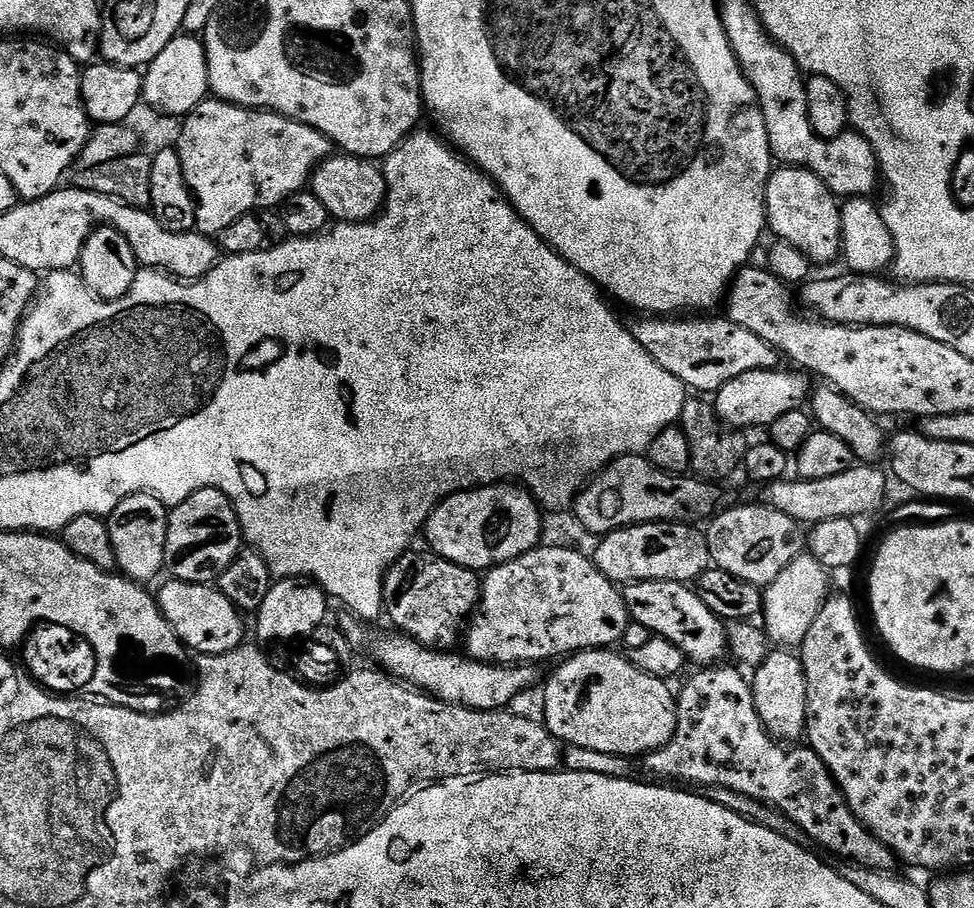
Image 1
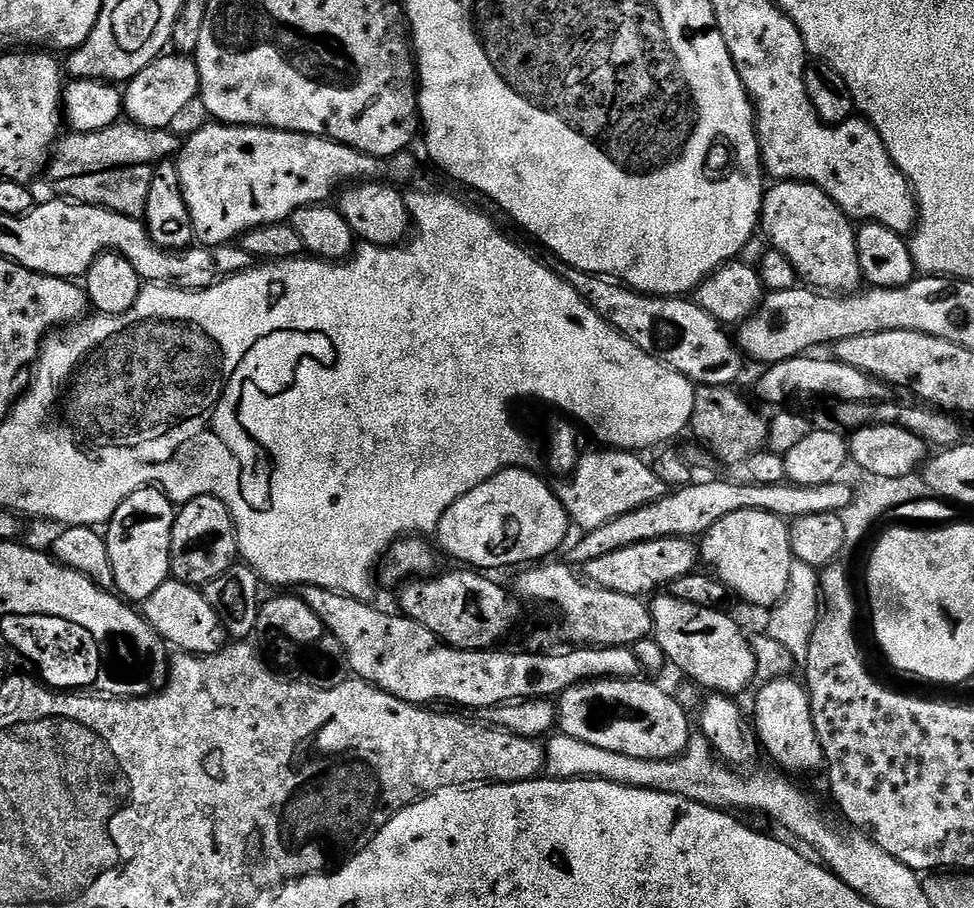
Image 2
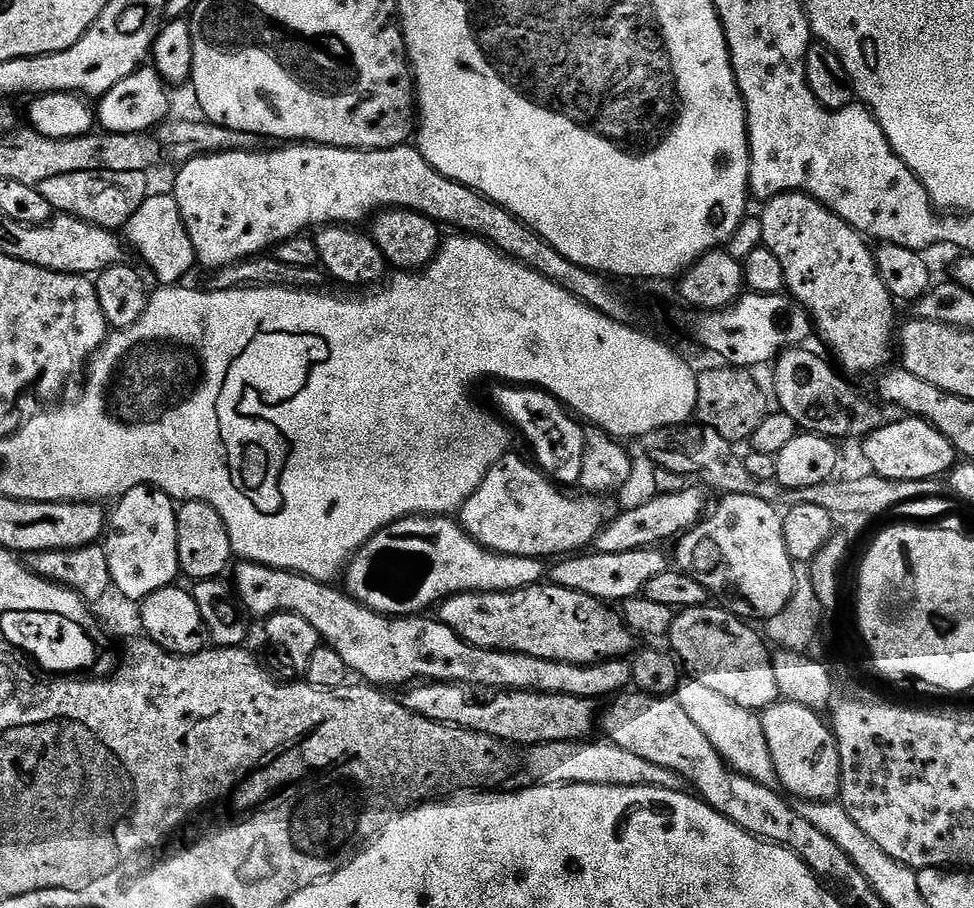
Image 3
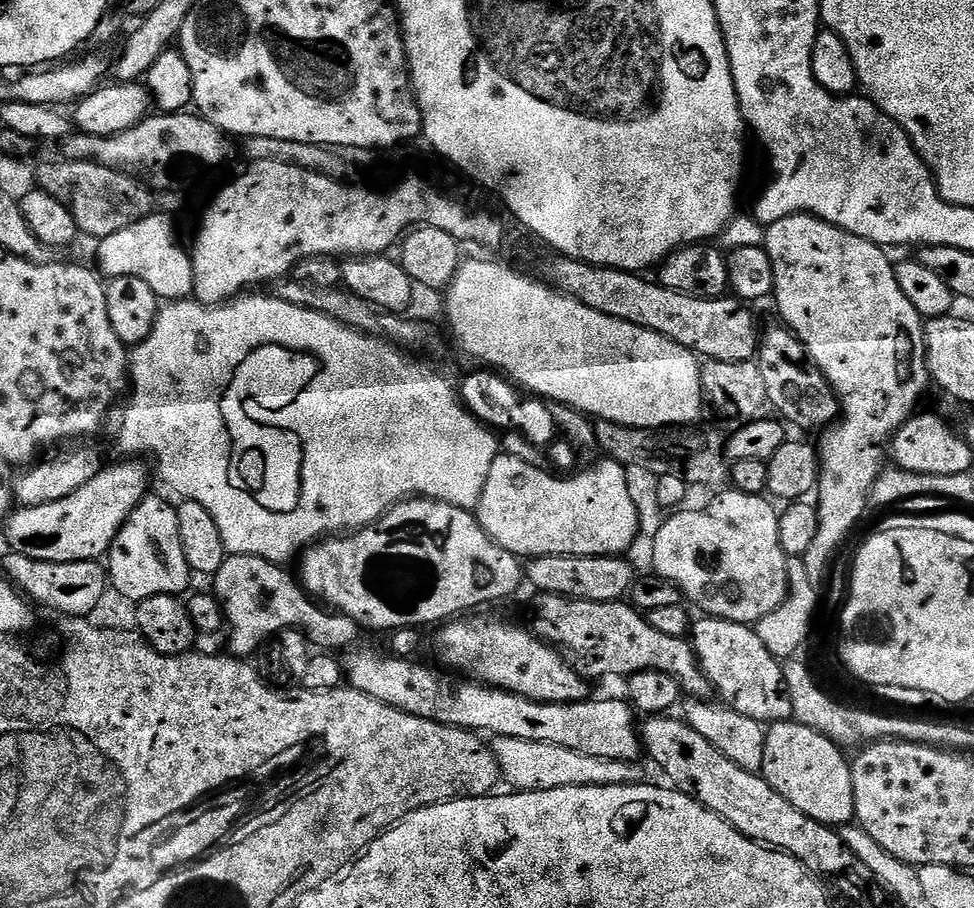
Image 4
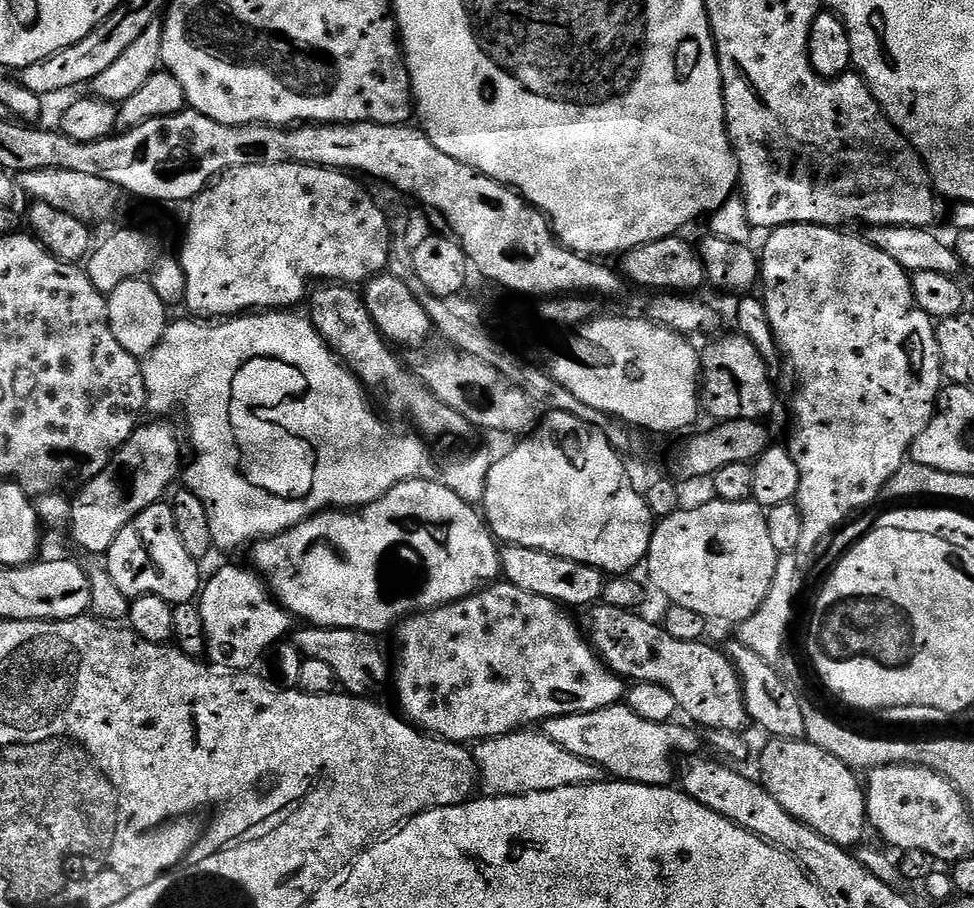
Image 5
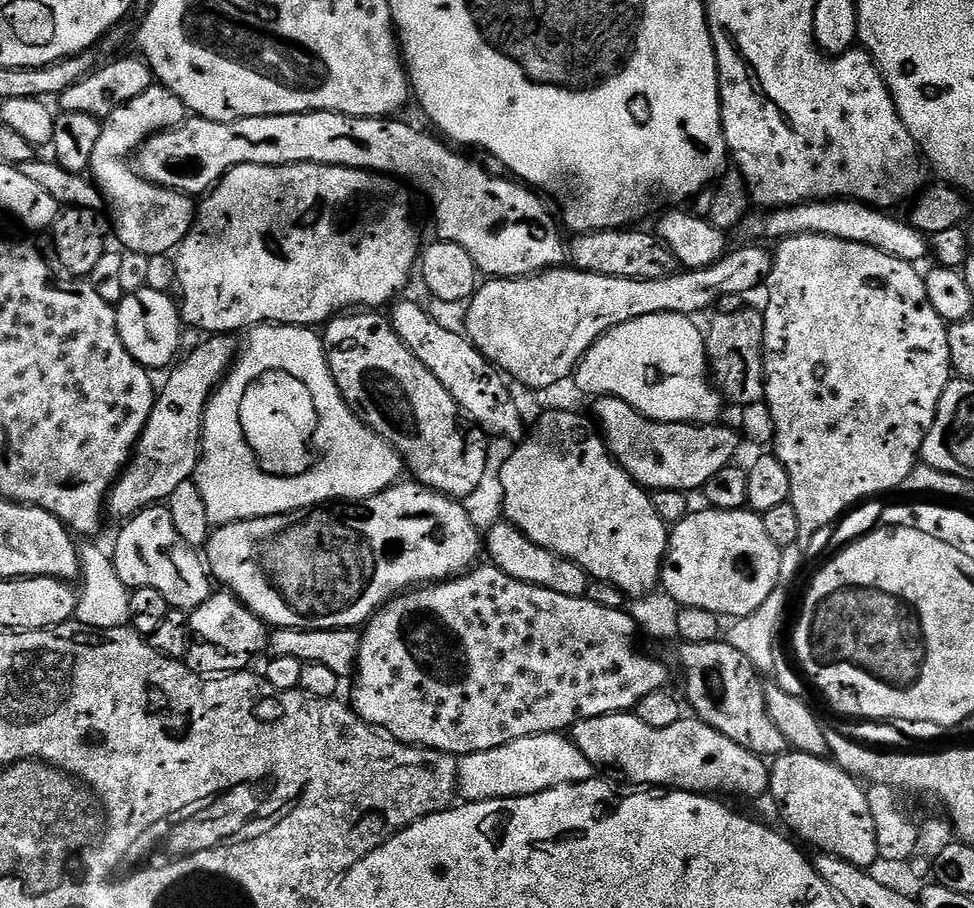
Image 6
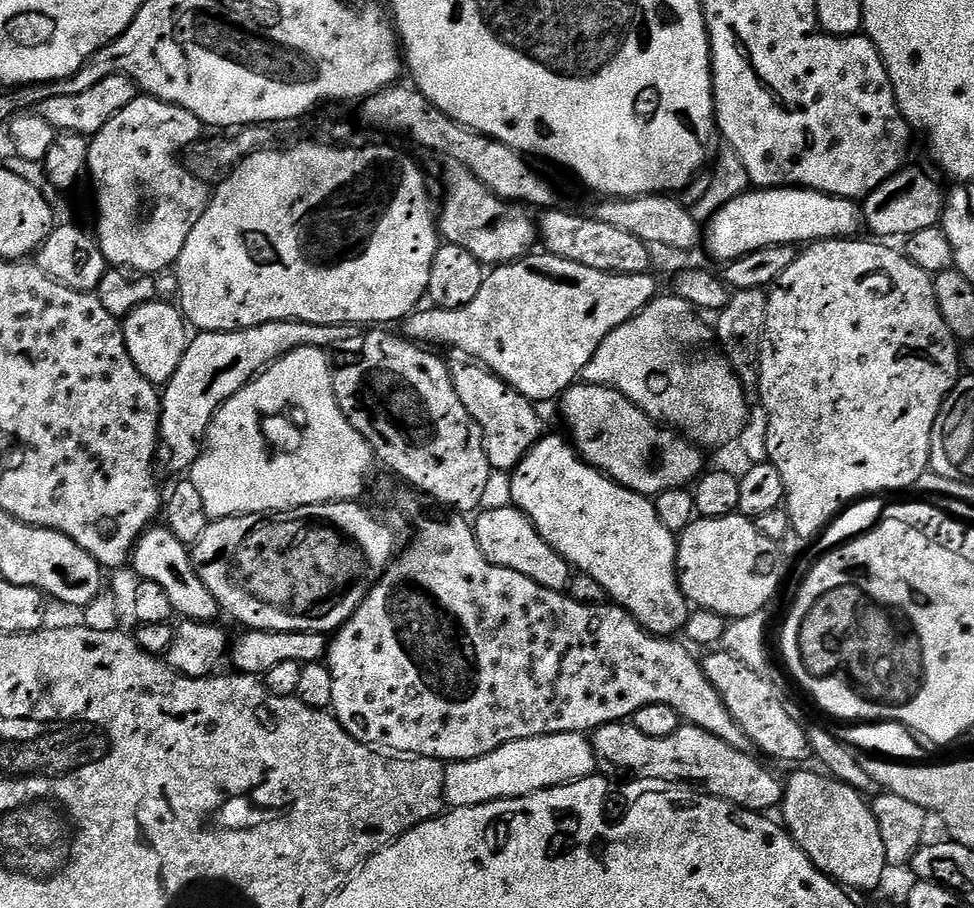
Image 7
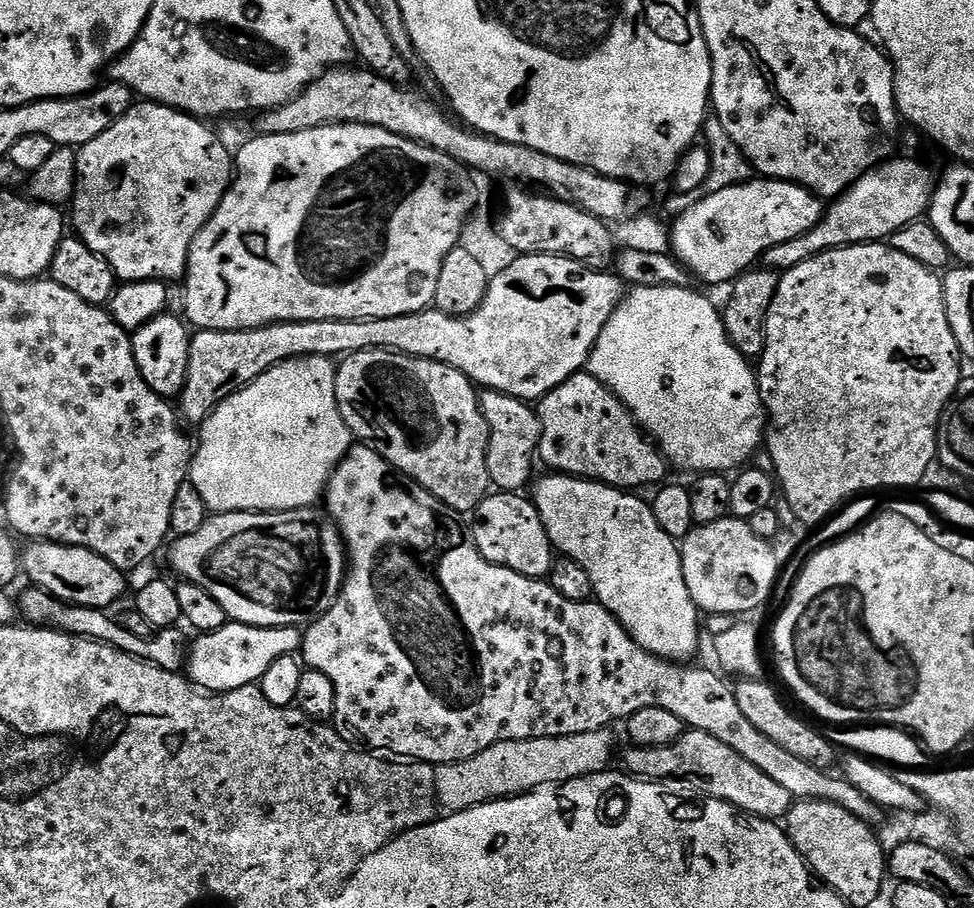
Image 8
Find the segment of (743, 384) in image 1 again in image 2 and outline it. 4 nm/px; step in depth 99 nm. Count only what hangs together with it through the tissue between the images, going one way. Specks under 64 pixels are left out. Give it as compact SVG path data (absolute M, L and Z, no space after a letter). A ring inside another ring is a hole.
M805 354L795 356L786 362L778 362L767 369L760 380L760 396L772 404L780 404L791 396L834 396L835 401L862 404L873 401L887 401L890 388L882 380L875 380L870 374L850 366L846 362L820 356L824 354Z

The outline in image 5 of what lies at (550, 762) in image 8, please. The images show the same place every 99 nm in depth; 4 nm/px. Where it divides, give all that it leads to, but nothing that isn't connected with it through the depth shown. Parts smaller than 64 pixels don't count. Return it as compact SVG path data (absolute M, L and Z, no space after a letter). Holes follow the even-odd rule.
M521 730L493 740L479 741L475 745L474 755L479 783L485 788L483 791L490 796L525 796L531 792L558 790L575 784L595 784L603 781L606 776L603 768L570 754L570 750L562 750L562 746L550 742L550 738L536 730Z

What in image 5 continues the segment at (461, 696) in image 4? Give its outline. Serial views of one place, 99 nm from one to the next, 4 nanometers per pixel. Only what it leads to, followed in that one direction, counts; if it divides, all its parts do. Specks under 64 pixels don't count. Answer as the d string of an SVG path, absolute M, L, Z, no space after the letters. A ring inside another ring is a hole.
M304 626L294 636L294 643L301 656L327 662L334 670L336 683L345 693L367 697L371 688L380 688L390 680L390 656L384 653L377 637L371 632L359 632L353 628L317 628ZM621 702L586 714L550 718L542 725L542 735L562 746L562 750L570 750L570 754L603 768L609 777L617 781L668 786L678 772L676 755L679 752L696 754L701 751L701 733L687 723L680 723L646 722L646 718L638 718L627 703Z

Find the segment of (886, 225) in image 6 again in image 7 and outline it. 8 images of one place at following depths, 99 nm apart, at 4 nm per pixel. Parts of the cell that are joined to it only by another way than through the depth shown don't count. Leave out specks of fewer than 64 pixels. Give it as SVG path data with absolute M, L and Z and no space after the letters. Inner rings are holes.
M809 188L747 190L726 202L706 223L702 244L719 262L737 260L754 250L779 244L807 246L822 240L847 240L862 232L862 208L844 196L827 196Z

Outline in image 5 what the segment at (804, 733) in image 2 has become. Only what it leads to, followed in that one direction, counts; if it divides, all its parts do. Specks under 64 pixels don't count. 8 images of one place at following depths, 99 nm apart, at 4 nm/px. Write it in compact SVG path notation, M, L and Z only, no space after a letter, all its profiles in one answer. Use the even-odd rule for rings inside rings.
M772 738L767 742L769 744L760 752L758 779L770 798L775 798L782 810L794 814L798 822L818 830L822 838L843 848L855 849L861 843L859 840L863 838L864 831L867 833L870 828L864 801L866 788L861 777L838 762L834 754L826 754L822 746L814 746L806 738Z

